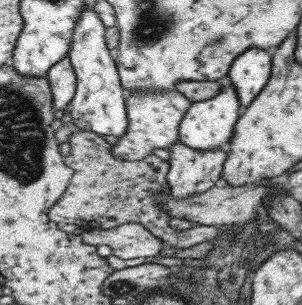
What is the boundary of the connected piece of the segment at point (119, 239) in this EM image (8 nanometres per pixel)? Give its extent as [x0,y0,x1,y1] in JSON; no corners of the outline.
[80,222,164,259]

